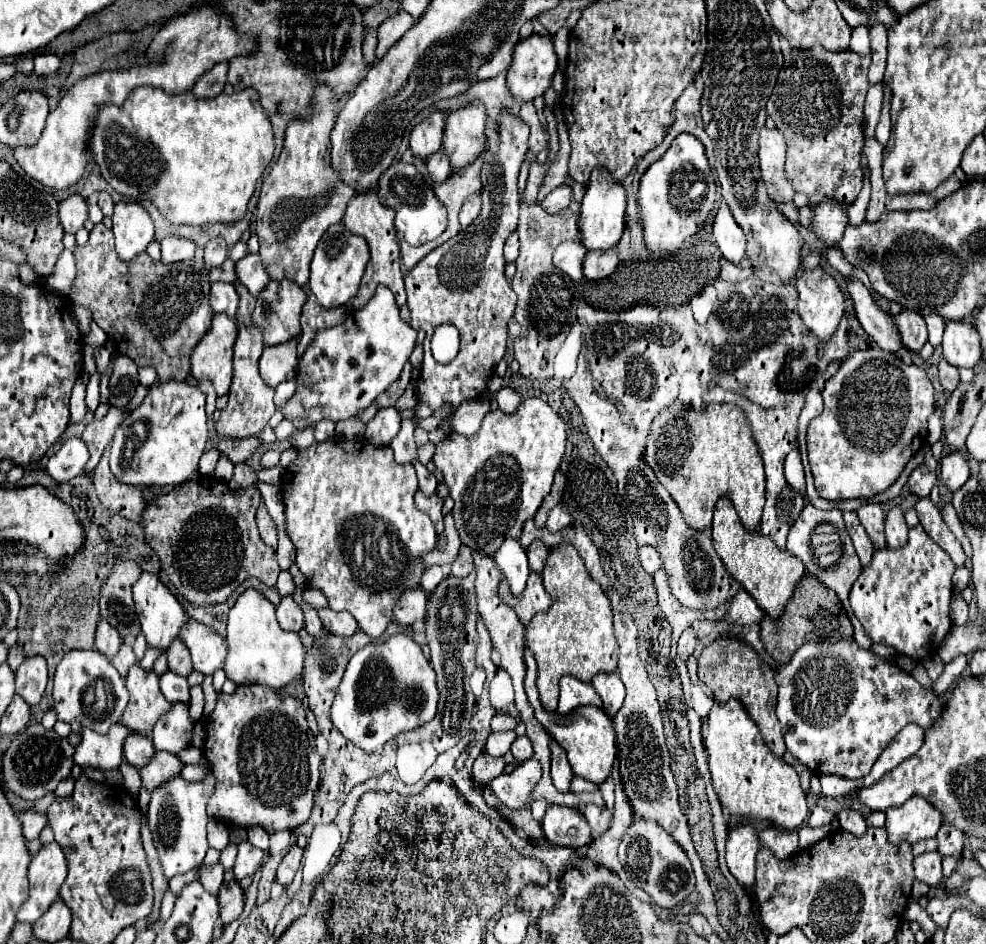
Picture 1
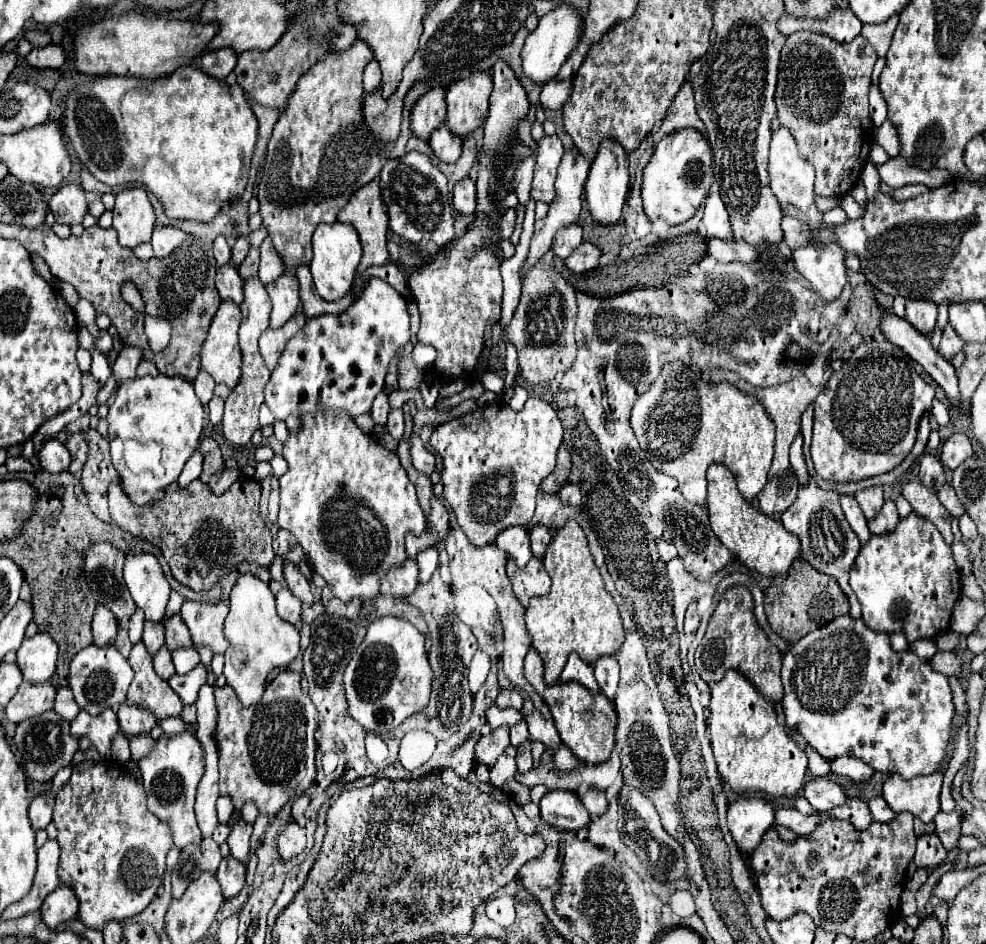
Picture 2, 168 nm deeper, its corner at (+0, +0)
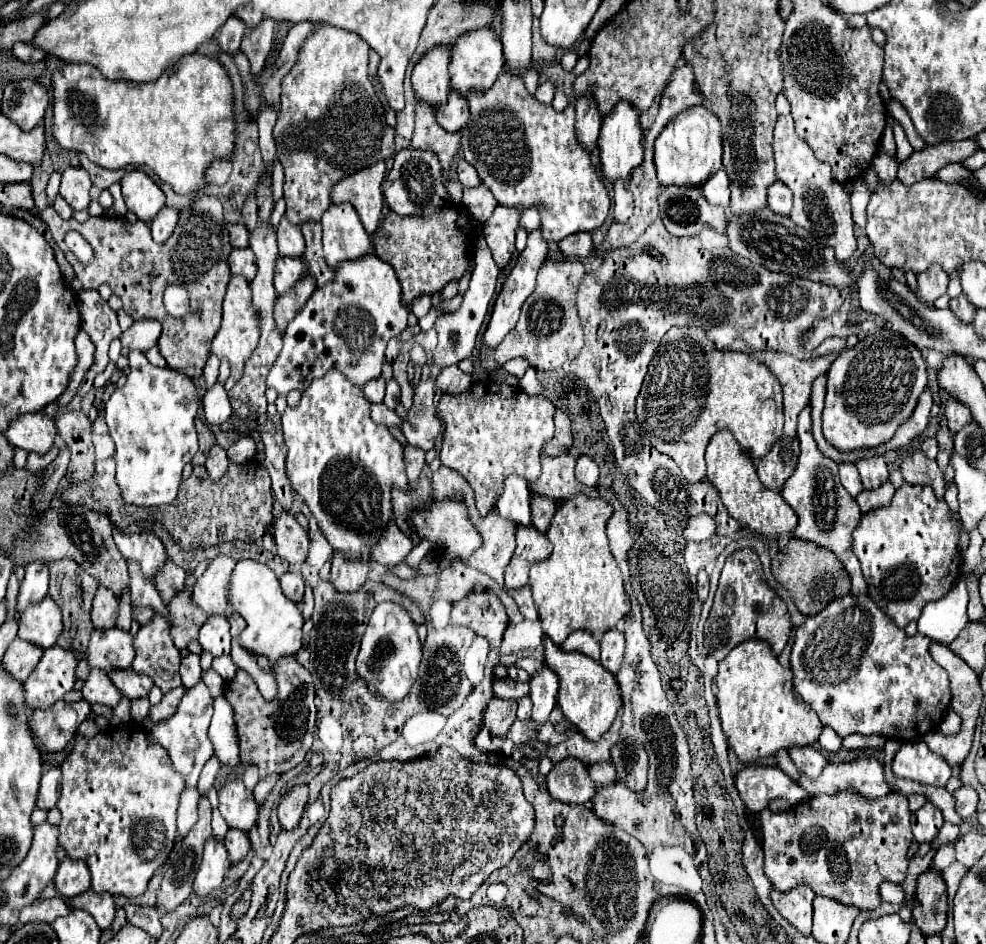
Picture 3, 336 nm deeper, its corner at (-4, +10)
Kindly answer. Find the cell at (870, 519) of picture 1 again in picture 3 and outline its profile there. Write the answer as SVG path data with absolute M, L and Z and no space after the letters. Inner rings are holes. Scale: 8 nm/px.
M870 457L870 459L858 459L856 467L860 471L862 485L866 489L876 489L884 481L888 481L888 467L884 457Z

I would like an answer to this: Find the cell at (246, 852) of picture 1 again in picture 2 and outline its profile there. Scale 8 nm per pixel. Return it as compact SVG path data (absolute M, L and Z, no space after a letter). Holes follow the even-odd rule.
M242 819L232 827L232 833L228 837L228 845L230 845L230 853L234 859L238 859L240 863L248 861L250 855L250 835L252 835L252 827L246 825Z

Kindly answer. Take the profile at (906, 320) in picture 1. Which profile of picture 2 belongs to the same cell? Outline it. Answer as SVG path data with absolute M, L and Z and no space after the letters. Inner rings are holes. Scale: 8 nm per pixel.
M906 301L906 321L924 335L932 335L936 325L936 303L930 301Z

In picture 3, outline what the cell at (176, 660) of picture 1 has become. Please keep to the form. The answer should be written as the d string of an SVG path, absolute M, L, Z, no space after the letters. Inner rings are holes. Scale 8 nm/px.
M170 559L158 571L158 577L154 581L156 581L156 589L166 605L172 601L176 589L180 589L184 585L184 577L186 577L186 571L182 567L174 565Z

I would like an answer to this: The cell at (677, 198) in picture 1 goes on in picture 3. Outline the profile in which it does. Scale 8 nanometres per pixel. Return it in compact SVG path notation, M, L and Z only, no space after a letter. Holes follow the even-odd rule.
M698 105L674 117L656 141L654 163L660 185L702 185L714 171L722 167L722 127L710 109Z

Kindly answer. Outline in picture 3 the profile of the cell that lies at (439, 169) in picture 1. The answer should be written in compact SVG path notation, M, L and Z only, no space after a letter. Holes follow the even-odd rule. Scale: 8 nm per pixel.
M450 91L450 97L448 97L446 105L438 105L436 119L438 119L438 125L442 125L446 131L450 131L450 133L460 131L470 119L468 99L458 97L458 93Z

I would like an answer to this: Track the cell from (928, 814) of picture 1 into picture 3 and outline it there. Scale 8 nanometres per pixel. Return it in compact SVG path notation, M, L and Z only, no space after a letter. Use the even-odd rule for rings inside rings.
M910 741L910 745L902 743L900 749L896 751L896 755L892 759L892 773L900 779L914 779L914 781L920 781L926 785L944 787L948 783L948 779L952 777L952 767L946 763L944 757L938 757L936 753L932 753L924 741Z

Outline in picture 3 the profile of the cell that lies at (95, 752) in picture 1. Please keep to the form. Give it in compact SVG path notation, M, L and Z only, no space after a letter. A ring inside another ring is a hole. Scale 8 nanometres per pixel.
M98 669L90 671L88 679L84 681L82 695L88 703L102 703L108 707L118 705L118 701L122 697L118 693L118 689L114 689L114 683L110 681L110 677L106 673L98 673Z

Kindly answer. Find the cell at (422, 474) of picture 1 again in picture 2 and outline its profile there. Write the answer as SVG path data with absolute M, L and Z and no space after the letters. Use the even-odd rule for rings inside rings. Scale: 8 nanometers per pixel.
M414 437L412 439L412 461L414 461L414 467L418 473L422 475L432 475L436 471L436 461L434 461L434 455L422 445L420 437Z

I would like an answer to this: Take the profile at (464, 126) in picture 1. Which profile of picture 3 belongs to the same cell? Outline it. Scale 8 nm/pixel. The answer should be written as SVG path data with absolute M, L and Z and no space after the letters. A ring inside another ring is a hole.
M490 27L466 31L460 35L454 45L450 47L450 79L452 89L460 91L464 97L470 95L470 89L490 89L490 85L496 81L500 71L504 69L504 53L502 53L502 41L498 41L498 35Z

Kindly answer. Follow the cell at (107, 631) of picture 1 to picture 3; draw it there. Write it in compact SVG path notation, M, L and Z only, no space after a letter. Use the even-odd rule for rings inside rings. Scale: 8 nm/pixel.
M104 585L98 587L92 603L92 623L96 629L112 629L118 617L118 599Z

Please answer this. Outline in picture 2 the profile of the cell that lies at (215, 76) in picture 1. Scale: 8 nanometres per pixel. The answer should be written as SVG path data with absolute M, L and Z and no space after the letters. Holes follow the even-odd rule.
M230 49L210 51L200 59L200 69L218 81L224 81L232 73L234 65L236 65L236 53Z

